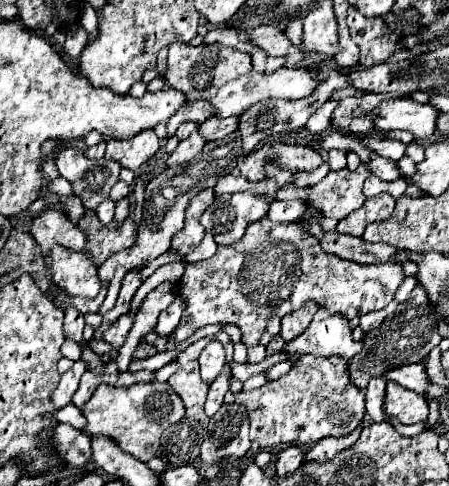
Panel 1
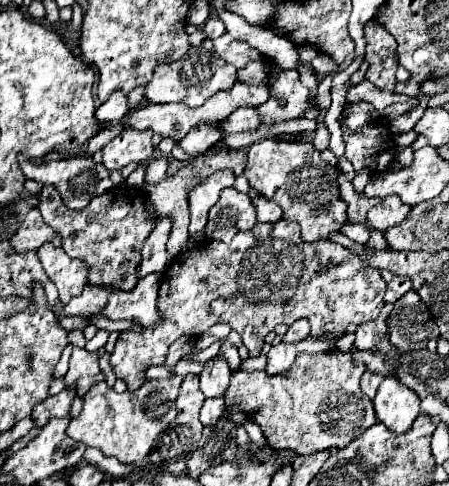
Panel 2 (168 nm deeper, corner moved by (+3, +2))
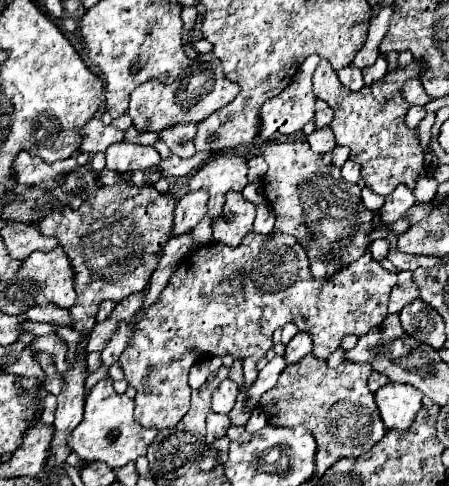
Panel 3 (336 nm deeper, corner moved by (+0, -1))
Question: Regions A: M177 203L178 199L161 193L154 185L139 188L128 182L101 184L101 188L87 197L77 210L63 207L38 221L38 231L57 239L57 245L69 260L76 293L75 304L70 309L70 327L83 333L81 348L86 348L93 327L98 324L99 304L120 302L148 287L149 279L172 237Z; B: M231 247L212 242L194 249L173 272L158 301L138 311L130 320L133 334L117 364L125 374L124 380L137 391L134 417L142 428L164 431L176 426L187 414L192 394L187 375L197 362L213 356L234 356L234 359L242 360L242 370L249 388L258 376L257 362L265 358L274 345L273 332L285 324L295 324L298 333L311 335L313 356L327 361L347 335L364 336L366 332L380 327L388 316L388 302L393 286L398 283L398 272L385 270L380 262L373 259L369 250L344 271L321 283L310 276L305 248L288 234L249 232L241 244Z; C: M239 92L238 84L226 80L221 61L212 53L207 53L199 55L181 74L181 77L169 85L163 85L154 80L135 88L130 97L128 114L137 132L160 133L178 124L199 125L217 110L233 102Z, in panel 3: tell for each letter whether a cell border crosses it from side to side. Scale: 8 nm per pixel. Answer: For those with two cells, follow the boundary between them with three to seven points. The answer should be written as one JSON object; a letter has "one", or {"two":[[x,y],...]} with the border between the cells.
{"A":"one","B":"one","C":"one"}

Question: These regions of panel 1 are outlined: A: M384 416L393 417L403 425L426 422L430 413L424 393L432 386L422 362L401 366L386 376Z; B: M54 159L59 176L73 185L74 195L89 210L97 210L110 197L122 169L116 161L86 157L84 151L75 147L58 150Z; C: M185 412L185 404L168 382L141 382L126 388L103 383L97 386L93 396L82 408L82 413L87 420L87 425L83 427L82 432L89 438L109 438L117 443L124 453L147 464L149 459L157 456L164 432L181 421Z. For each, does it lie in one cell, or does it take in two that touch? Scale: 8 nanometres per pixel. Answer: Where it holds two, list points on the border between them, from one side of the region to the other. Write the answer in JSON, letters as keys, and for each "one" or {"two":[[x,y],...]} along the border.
{"A":{"two":[[386,380],[396,381],[402,386],[423,395]]},"B":"one","C":"one"}

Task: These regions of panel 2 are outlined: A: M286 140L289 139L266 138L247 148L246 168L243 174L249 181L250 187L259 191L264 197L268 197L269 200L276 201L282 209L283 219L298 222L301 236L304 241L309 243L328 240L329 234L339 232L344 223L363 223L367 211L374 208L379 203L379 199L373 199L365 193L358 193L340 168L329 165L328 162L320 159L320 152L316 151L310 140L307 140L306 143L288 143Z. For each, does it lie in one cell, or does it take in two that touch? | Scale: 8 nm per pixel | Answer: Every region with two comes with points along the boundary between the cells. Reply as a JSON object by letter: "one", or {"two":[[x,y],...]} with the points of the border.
{"A":{"two":[[337,168],[334,173],[338,197],[346,207],[345,216],[347,221]]}}

